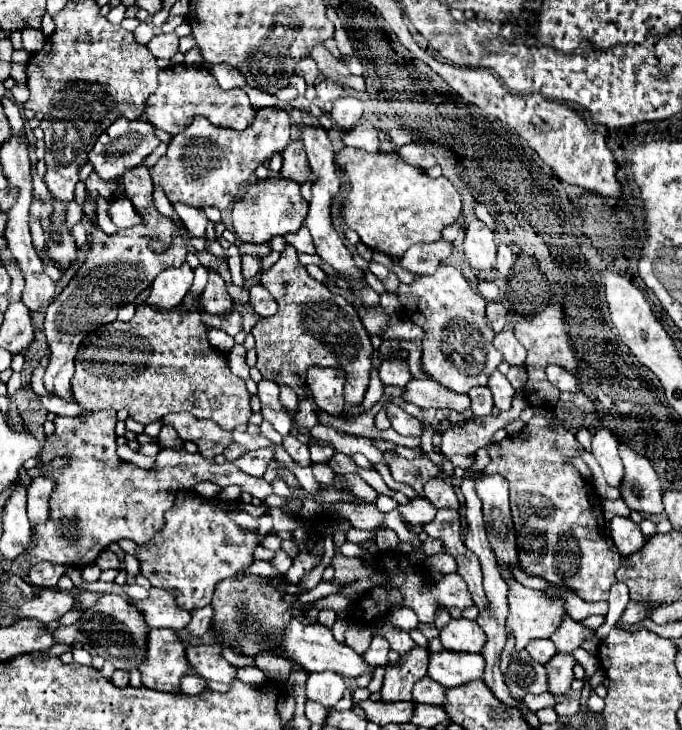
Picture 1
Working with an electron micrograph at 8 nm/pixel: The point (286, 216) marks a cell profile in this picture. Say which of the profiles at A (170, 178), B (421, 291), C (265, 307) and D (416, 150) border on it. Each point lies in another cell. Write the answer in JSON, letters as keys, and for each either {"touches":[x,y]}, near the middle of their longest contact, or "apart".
{"A":{"touches":[244,193]},"B":"apart","C":"apart","D":"apart"}

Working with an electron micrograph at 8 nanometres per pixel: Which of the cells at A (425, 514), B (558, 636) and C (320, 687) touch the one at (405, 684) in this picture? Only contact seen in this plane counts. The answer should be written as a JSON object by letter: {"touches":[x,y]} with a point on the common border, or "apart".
{"A":"apart","B":"apart","C":"apart"}

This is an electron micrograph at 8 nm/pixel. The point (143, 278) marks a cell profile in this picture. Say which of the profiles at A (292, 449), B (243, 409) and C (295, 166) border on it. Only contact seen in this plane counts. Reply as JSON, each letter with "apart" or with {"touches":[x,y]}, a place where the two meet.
{"A":"apart","B":{"touches":[76,352]},"C":"apart"}

